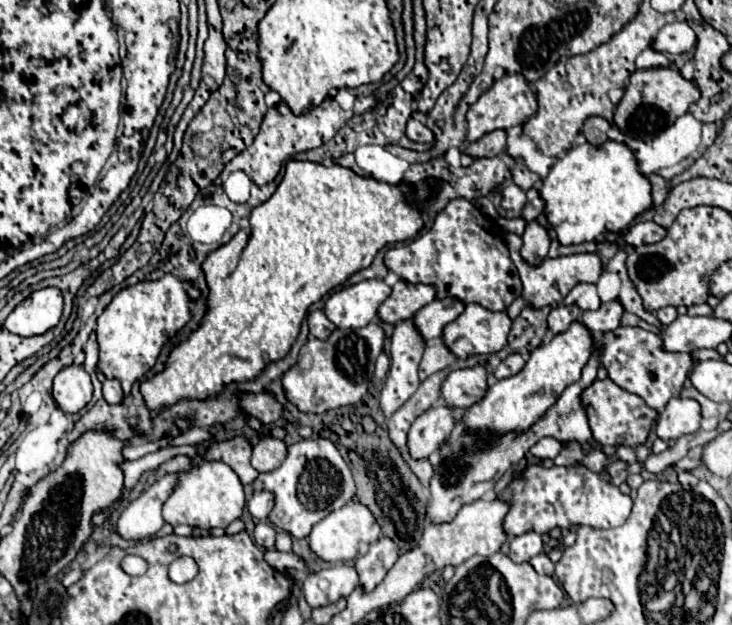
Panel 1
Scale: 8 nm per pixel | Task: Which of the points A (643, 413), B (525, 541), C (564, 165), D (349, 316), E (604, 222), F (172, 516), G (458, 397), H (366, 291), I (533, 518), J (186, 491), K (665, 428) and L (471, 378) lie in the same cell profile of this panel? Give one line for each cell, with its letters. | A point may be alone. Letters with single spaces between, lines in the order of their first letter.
A
B
C E
D H
F J
G L
I
K

